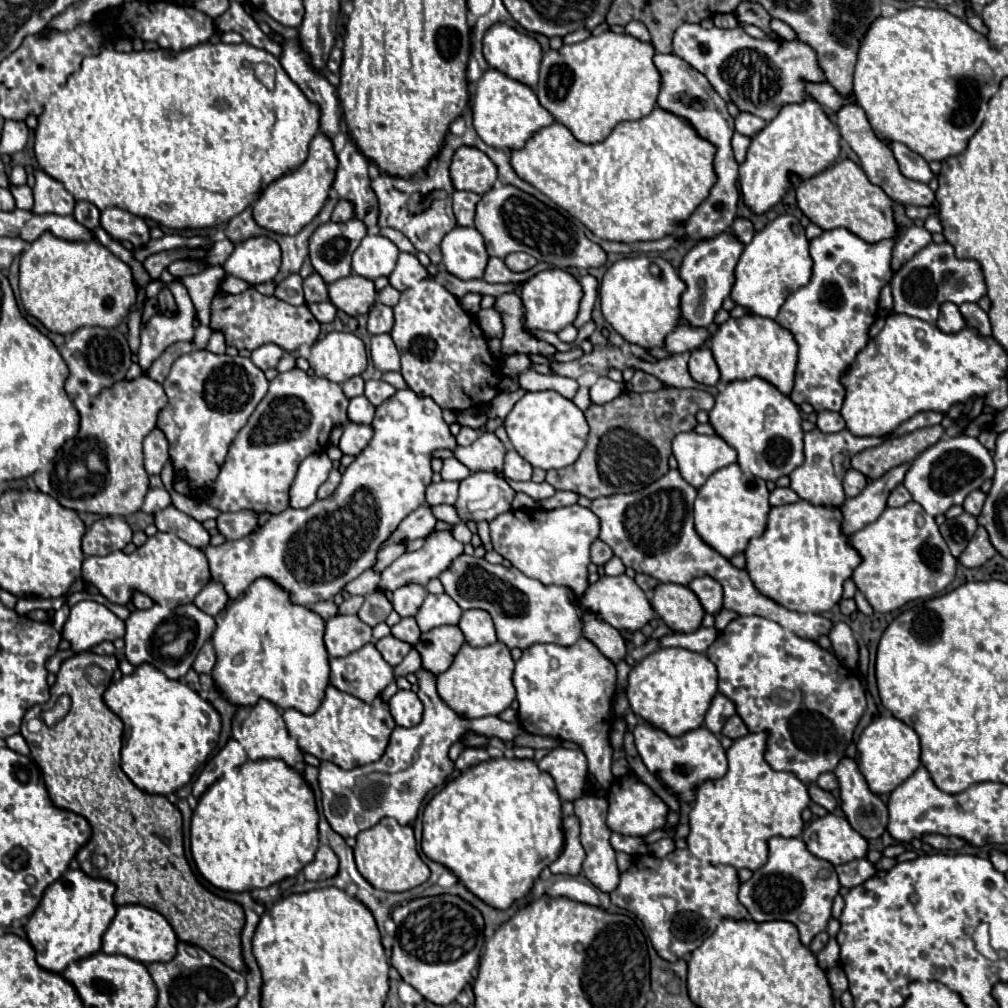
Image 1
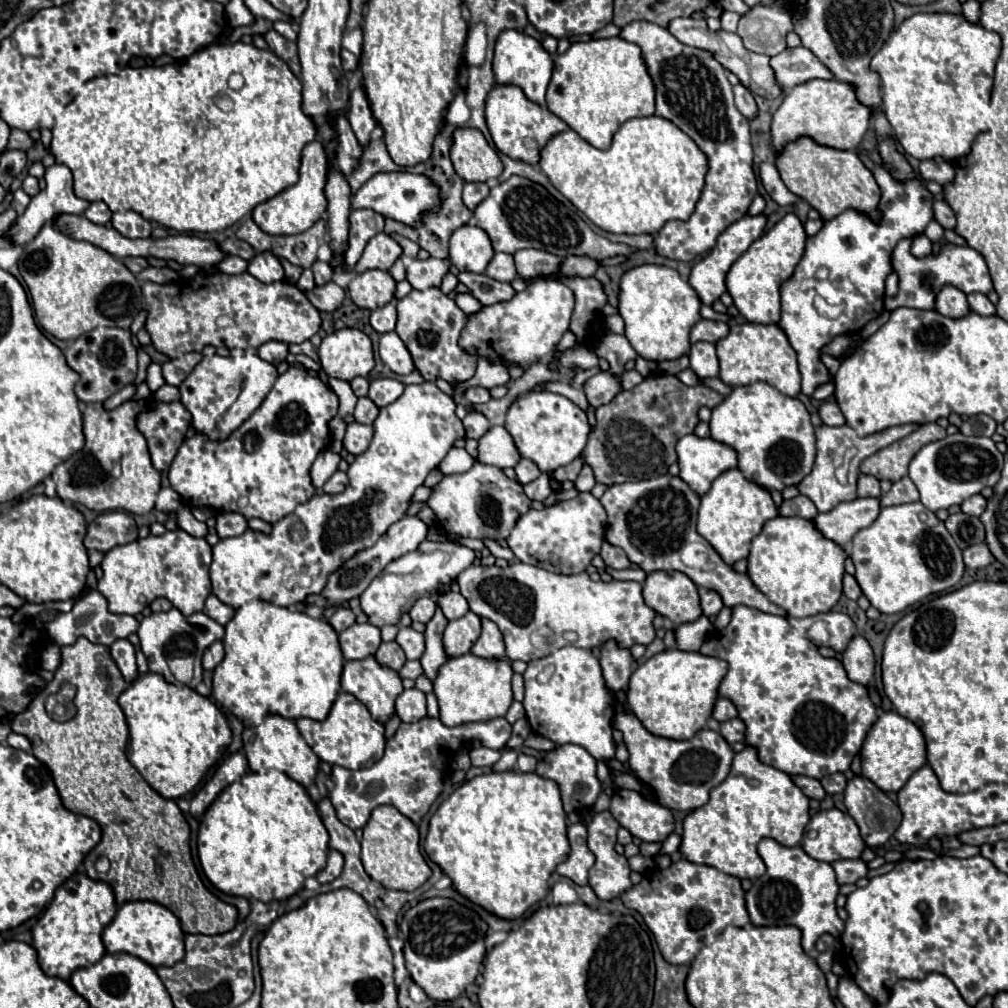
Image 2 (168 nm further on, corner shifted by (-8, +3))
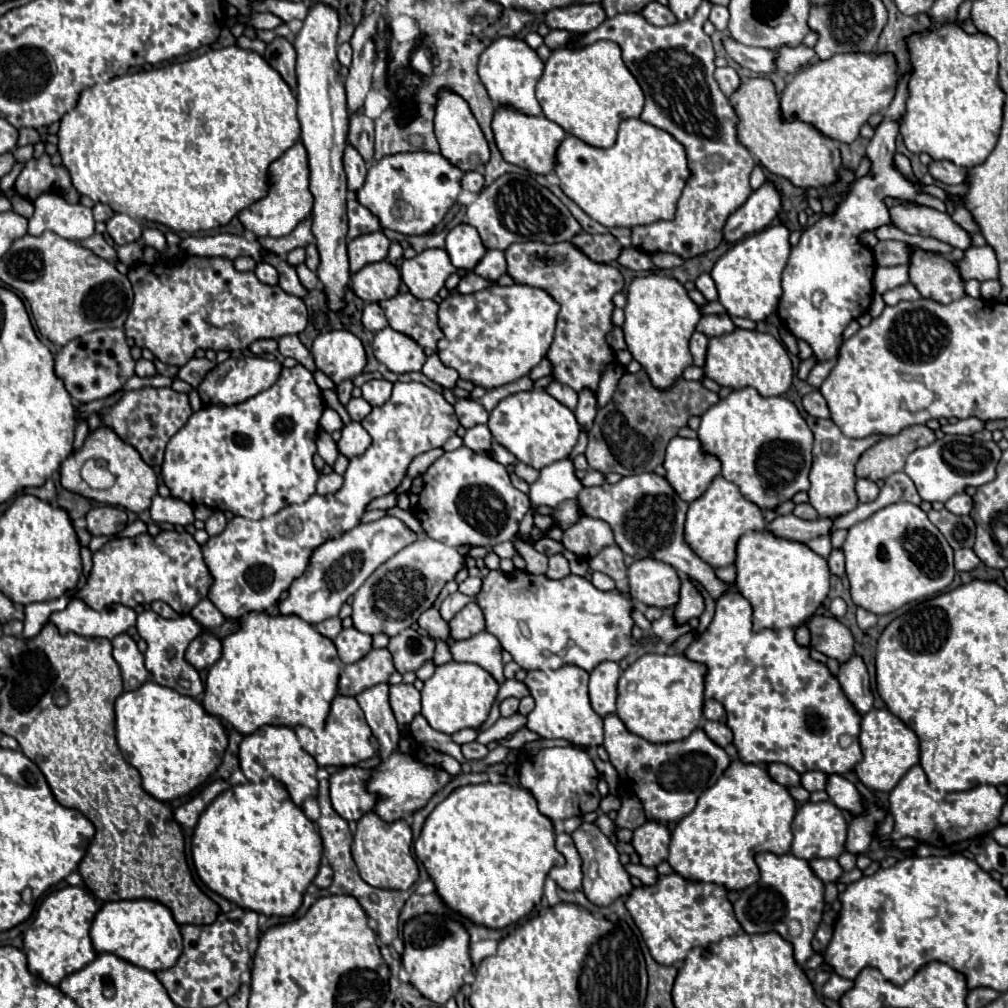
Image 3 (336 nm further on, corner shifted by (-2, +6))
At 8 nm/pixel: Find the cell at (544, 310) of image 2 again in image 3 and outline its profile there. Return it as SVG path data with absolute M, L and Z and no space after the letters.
M491 286L473 294L451 294L439 304L439 324L443 338L439 340L439 358L445 366L459 372L461 378L471 380L483 388L503 386L531 372L547 354L559 306L555 298L533 286Z

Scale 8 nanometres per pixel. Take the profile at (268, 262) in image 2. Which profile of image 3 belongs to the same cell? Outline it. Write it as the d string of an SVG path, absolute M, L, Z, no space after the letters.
M259 262L257 268L255 268L255 274L257 274L257 278L259 278L261 282L265 282L265 284L277 284L277 280L279 280L277 270L275 270L271 264L267 264L267 262Z

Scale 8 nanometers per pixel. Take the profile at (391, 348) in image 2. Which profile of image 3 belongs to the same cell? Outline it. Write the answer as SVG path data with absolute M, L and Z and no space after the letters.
M383 328L373 340L375 358L385 364L391 372L419 372L427 360L423 348L409 336L395 332L393 328Z

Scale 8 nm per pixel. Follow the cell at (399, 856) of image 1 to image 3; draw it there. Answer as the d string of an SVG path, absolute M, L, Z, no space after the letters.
M367 812L357 822L357 832L353 838L351 852L359 868L359 876L375 888L409 890L413 882L419 878L417 862L411 856L411 826L407 824L407 820L385 822L375 812Z

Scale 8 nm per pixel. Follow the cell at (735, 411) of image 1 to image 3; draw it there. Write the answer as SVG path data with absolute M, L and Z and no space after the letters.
M741 388L733 390L727 398L719 400L715 406L711 406L703 416L701 416L701 426L699 426L699 440L703 448L717 456L721 460L721 474L737 484L743 492L743 496L751 502L755 502L761 510L773 508L779 502L791 500L791 496L799 490L809 490L809 470L811 470L811 446L813 446L813 432L809 430L807 422L799 414L797 406L783 398L783 396L773 396L773 398L763 398L755 388Z

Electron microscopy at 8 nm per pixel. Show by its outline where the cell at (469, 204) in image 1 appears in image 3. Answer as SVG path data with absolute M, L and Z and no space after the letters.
M467 172L465 176L463 176L463 180L461 180L461 186L463 186L463 190L469 190L469 192L481 192L483 190L483 176L479 174L479 172Z

